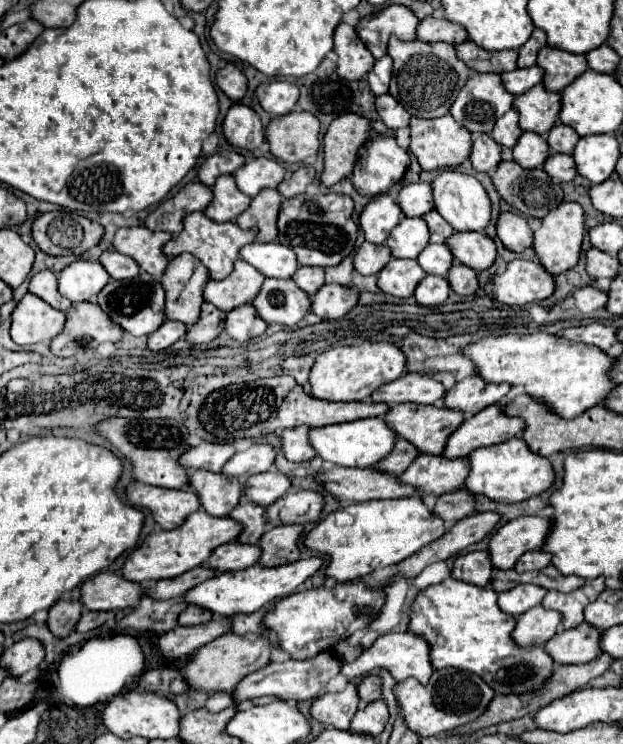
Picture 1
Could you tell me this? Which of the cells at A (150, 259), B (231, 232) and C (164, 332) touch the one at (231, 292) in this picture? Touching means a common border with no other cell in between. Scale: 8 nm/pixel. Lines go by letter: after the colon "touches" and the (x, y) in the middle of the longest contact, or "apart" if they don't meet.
A: apart
B: touches (228, 275)
C: apart

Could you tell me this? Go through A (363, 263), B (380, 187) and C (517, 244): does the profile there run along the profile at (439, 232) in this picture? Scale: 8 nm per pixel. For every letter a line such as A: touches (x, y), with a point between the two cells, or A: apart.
A: apart
B: apart
C: apart

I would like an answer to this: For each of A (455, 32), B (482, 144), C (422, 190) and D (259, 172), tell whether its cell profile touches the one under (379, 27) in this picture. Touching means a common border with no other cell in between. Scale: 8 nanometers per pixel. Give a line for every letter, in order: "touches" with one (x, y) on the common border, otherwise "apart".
A: touches (416, 29)
B: apart
C: apart
D: apart

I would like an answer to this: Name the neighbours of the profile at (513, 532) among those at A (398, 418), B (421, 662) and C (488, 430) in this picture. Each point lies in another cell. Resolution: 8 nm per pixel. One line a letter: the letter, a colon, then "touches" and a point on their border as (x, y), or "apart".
A: apart
B: apart
C: apart

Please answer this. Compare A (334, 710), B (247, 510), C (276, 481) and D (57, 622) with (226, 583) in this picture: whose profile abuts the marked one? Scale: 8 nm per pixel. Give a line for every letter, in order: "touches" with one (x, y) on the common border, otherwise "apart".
A: apart
B: apart
C: apart
D: apart

